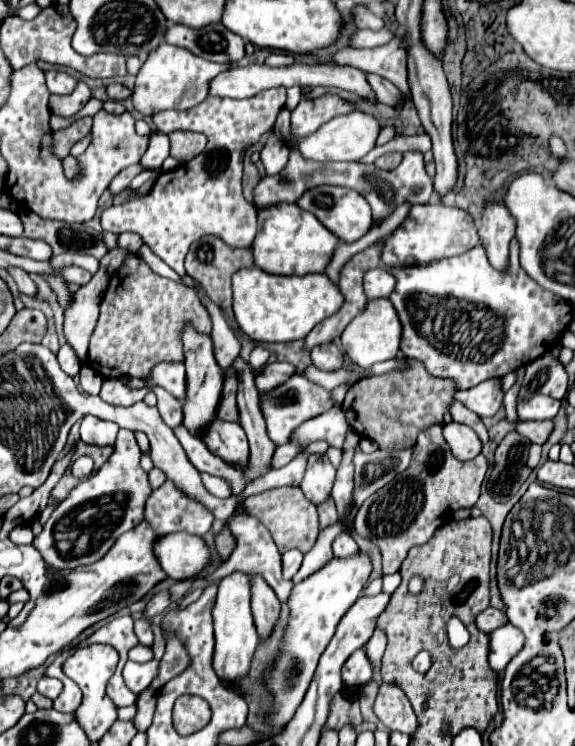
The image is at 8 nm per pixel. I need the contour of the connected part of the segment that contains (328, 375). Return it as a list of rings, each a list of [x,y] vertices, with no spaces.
[[[308,366],[308,368],[304,370],[304,376],[306,376],[308,380],[324,386],[326,390],[334,390],[334,388],[346,384],[346,382],[358,382],[358,380],[360,380],[360,376],[350,374],[350,372],[346,372],[344,368],[338,370],[338,372],[324,372],[324,370],[318,370],[316,366]]]

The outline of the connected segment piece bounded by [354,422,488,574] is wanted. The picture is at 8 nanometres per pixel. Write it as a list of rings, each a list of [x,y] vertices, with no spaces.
[[[438,422],[422,430],[418,434],[418,446],[410,468],[396,476],[380,492],[372,494],[356,512],[354,528],[360,536],[368,536],[374,544],[378,544],[384,574],[398,572],[412,546],[426,542],[438,526],[452,520],[456,510],[476,506],[480,496],[488,460],[482,454],[470,460],[454,458],[448,442],[442,436],[442,426],[444,422]]]

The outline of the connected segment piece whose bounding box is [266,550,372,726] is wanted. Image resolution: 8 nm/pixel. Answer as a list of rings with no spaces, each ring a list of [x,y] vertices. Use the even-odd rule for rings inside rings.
[[[360,550],[350,558],[332,558],[330,562],[326,562],[326,566],[322,566],[322,570],[310,574],[310,578],[304,578],[294,586],[288,604],[292,616],[286,628],[286,640],[274,668],[266,672],[266,686],[274,692],[276,700],[274,714],[270,716],[270,720],[274,720],[274,726],[282,726],[294,716],[312,682],[322,652],[332,640],[340,618],[362,594],[370,572],[372,560],[366,552]]]

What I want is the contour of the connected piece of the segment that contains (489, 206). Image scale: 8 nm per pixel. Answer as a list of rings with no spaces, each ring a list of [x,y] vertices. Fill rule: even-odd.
[[[488,200],[480,218],[478,236],[480,244],[486,248],[488,262],[500,272],[508,270],[508,246],[514,238],[514,230],[514,218],[510,216],[504,202]]]

